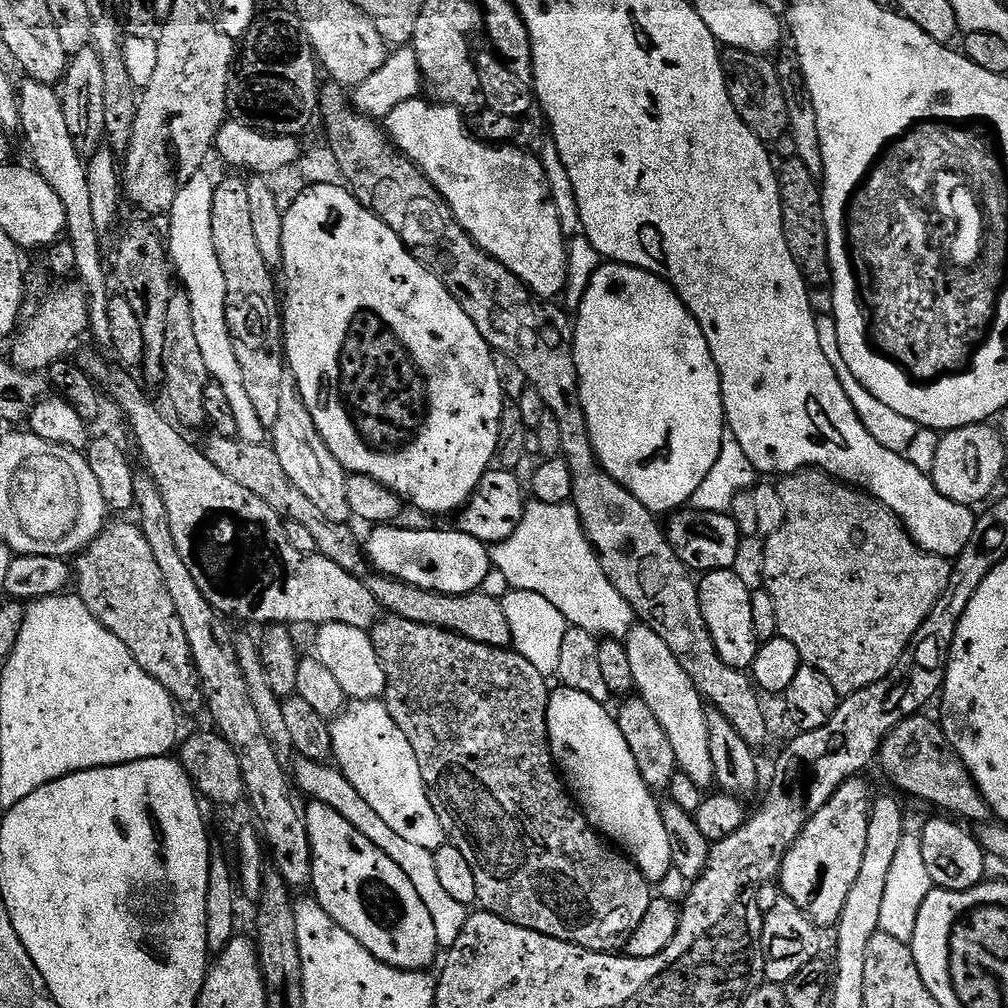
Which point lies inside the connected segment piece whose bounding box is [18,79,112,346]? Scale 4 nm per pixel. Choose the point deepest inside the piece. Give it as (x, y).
(54, 155)

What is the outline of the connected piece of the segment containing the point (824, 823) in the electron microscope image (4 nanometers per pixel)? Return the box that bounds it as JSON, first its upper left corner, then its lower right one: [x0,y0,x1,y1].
[778,778,870,930]

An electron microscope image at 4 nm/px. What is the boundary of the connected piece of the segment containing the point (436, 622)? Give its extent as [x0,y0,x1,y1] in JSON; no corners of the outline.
[202,434,511,648]

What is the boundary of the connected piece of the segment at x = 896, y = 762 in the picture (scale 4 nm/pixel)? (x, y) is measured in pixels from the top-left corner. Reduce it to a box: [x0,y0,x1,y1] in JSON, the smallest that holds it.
[878,714,993,825]

